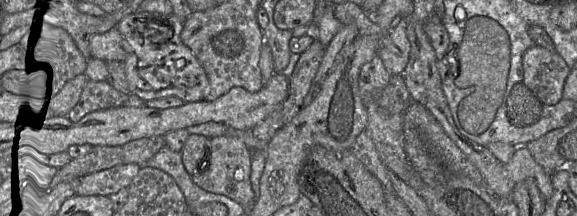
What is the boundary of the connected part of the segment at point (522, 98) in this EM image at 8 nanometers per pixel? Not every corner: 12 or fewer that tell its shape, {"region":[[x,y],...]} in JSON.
{"region":[[524,83],[511,88],[506,113],[518,127],[536,123],[542,103]]}

